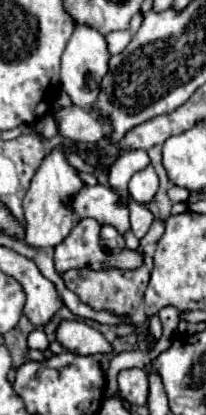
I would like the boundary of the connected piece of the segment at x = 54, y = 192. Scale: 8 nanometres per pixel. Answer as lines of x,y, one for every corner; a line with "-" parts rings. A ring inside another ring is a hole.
54,149
50,155
46,155
44,163
36,171
30,189
24,197
24,215
26,215
26,245
34,249
48,249
60,245
74,227
74,215
68,211
62,201
70,199
84,183
78,179
76,171
68,165
66,155
60,149

